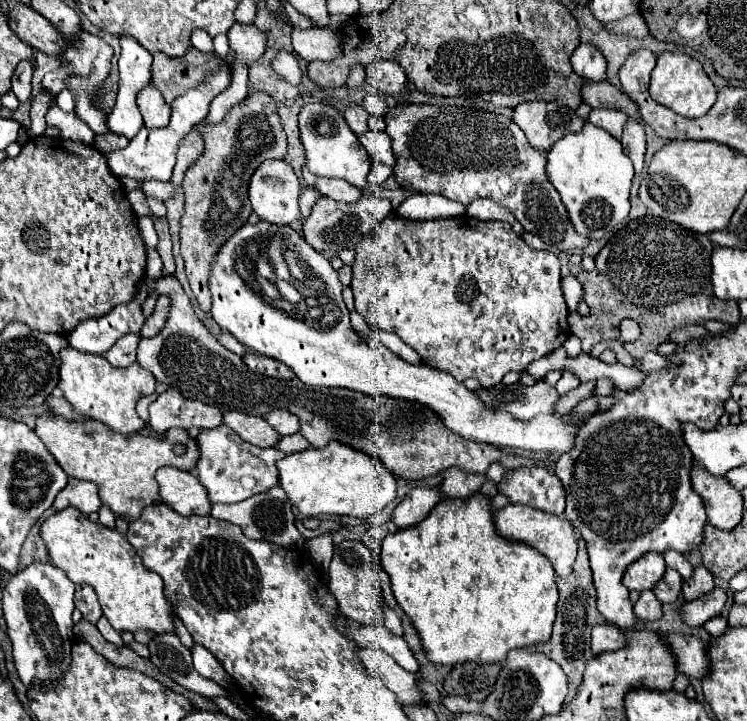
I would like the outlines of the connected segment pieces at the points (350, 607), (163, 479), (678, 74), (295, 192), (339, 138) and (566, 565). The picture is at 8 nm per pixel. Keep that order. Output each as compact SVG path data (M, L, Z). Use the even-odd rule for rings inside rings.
M342 541L334 547L328 587L330 587L332 595L336 597L340 611L346 617L356 619L362 625L376 625L382 619L382 607L380 607L380 601L378 601L380 583L378 583L378 575L374 571L372 555L370 555L370 551L366 549L364 543L360 543L360 541Z
M162 467L156 473L160 485L160 497L164 503L174 507L182 515L208 515L212 503L208 499L206 487L198 481L194 473L182 473L174 467Z
M664 51L658 55L658 63L650 77L650 97L656 103L672 109L676 115L694 119L694 117L702 117L704 113L708 113L708 109L714 105L716 87L708 79L708 75L704 73L702 65L696 59L692 59L690 55L684 55L684 53Z
M264 161L252 175L248 197L252 203L254 213L268 223L274 225L292 225L298 221L298 197L300 197L300 183L294 175L292 167L284 161Z
M310 103L300 113L300 137L306 149L306 165L314 175L322 177L338 177L348 181L350 185L364 189L368 185L368 173L372 167L372 159L366 149L358 143L358 137L350 131L344 121L344 115L326 103Z
M510 503L504 509L494 513L494 521L496 521L496 529L498 529L498 533L502 537L512 539L512 541L514 539L522 541L526 545L532 545L540 553L544 553L552 561L554 571L556 571L558 577L566 577L572 571L572 563L576 559L576 549L578 549L578 539L576 539L574 527L564 517L548 515L548 513L540 511L540 509Z

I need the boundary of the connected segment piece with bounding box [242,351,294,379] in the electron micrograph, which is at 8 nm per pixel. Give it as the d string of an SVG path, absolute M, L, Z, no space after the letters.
M254 351L244 353L242 361L254 373L260 373L260 375L266 375L266 377L274 377L274 379L294 379L294 373L290 373L290 369L286 369L286 365L282 365L282 363L270 359L270 357L258 355Z

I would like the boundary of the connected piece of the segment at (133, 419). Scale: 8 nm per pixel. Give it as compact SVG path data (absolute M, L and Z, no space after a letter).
M62 349L60 353L60 383L58 387L64 391L68 403L82 415L98 419L120 433L134 433L140 431L146 423L136 415L136 403L140 397L154 393L156 379L150 371L142 369L138 363L118 369L112 367L102 355L82 353L76 349Z

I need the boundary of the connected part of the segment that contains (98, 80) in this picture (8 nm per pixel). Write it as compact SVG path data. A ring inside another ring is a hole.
M86 31L86 41L82 41L82 45L72 45L68 47L64 53L62 53L62 63L58 65L56 71L48 73L42 81L42 85L46 89L50 89L54 95L60 93L62 89L68 89L76 95L76 115L96 133L108 133L108 113L106 111L100 111L98 107L94 107L90 103L90 97L94 93L98 93L104 85L104 79L108 77L108 71L110 71L110 47L100 39L100 37L94 37Z

